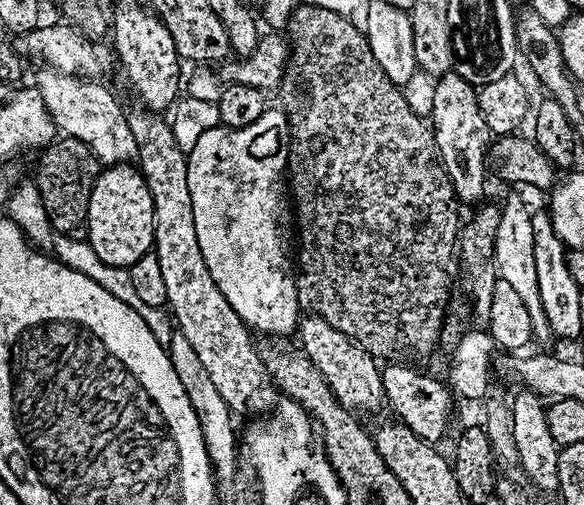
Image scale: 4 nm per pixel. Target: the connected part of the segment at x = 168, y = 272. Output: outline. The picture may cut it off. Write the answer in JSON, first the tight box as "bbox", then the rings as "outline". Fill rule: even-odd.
{"bbox":[128,111,278,411],"outline":[[[134,111],[128,113],[130,131],[134,131],[134,139],[138,139],[138,168],[148,184],[150,199],[154,203],[154,252],[162,267],[163,282],[166,283],[167,308],[174,318],[175,328],[190,341],[191,347],[198,355],[199,362],[206,367],[210,382],[214,383],[219,395],[232,411],[238,409],[271,410],[278,401],[278,390],[260,358],[261,350],[252,342],[253,334],[244,320],[230,307],[226,295],[218,287],[218,283],[210,275],[206,267],[206,259],[202,255],[202,247],[198,243],[198,231],[194,227],[194,203],[190,199],[190,179],[188,178],[188,158],[185,150],[178,147],[174,139],[174,131],[163,116],[152,111]]]}

